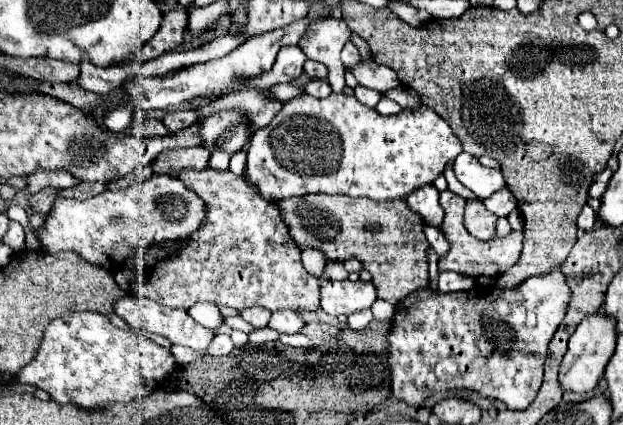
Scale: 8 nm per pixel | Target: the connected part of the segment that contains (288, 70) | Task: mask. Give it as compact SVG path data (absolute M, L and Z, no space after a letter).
M298 44L296 46L284 46L284 48L280 48L272 70L244 80L244 88L246 90L250 90L250 88L252 90L266 90L274 84L290 82L302 74L304 62L306 62L306 56Z

